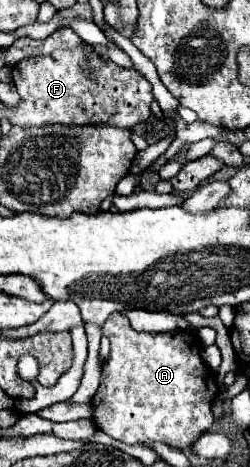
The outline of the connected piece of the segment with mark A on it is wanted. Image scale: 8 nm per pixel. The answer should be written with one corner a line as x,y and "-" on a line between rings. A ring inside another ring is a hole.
112,313
102,327
102,335
110,337
112,349
108,361
102,365
102,381
92,399
96,427
122,443
162,441
176,449
192,445
200,433
214,423
212,401
218,395
216,373
200,357
202,343
196,333
138,333
130,327
128,317

